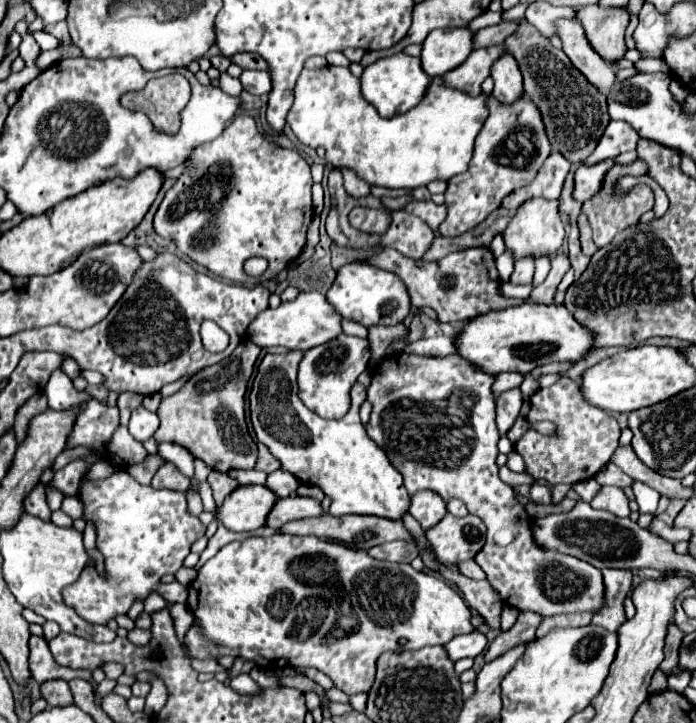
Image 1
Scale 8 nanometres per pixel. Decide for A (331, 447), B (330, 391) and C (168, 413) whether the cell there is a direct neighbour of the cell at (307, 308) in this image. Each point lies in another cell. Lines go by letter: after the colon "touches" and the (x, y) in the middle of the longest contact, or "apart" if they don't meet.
A: touches (296, 349)
B: touches (324, 343)
C: touches (255, 343)

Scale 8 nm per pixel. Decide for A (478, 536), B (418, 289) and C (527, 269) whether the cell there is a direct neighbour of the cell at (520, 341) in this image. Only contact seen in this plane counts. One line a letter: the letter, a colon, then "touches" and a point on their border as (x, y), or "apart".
A: apart
B: touches (496, 310)
C: apart

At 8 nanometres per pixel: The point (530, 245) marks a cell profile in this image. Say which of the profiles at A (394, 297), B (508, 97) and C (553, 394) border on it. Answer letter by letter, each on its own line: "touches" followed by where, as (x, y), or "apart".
A: apart
B: apart
C: apart

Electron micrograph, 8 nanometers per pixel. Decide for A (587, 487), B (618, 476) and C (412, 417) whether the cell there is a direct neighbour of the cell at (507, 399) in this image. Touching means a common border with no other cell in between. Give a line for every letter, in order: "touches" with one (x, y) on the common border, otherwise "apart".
A: apart
B: apart
C: touches (495, 420)

